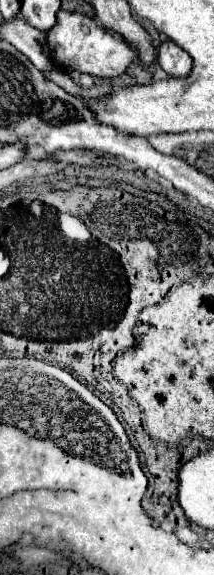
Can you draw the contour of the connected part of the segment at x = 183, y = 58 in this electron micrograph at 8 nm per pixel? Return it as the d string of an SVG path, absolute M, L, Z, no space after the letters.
M171 40L161 44L157 58L159 66L173 78L187 78L191 74L191 56Z

